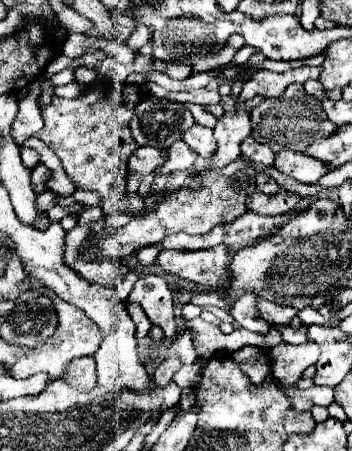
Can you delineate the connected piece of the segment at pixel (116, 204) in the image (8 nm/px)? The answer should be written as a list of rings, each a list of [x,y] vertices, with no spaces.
[[[99,79],[97,83],[85,87],[81,97],[77,97],[77,99],[61,99],[61,97],[53,95],[51,103],[41,109],[41,115],[45,119],[45,127],[35,137],[41,139],[61,159],[65,173],[71,177],[71,181],[77,185],[77,189],[91,189],[91,191],[97,191],[101,195],[101,199],[103,199],[101,209],[107,215],[131,213],[131,211],[139,211],[139,209],[145,207],[145,201],[137,193],[129,195],[125,191],[125,187],[127,187],[127,159],[139,147],[133,141],[129,121],[133,117],[135,105],[145,95],[147,93],[141,87],[117,85],[111,79]]]

